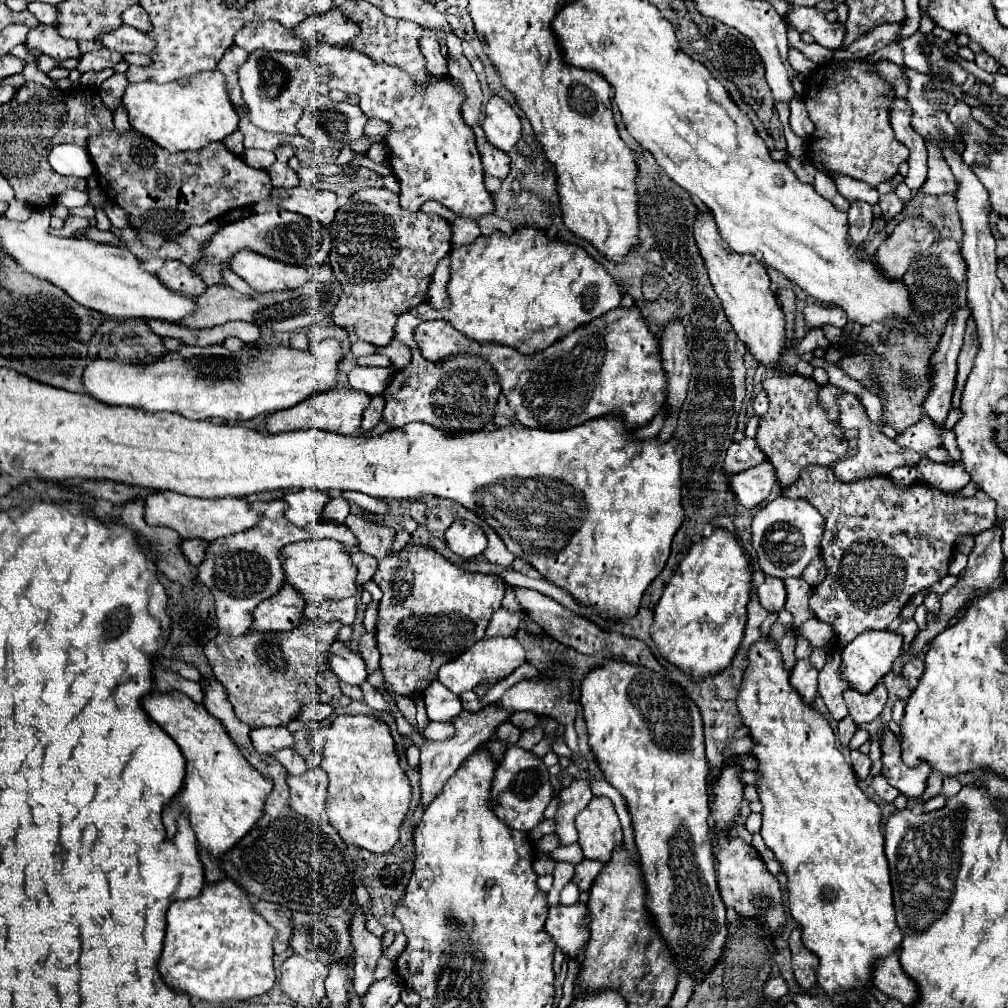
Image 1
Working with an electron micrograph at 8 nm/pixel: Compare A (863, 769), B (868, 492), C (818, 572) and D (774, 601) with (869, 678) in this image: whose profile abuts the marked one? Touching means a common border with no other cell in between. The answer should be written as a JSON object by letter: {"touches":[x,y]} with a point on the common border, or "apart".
{"A":"apart","B":{"touches":[862,632]},"C":"apart","D":"apart"}

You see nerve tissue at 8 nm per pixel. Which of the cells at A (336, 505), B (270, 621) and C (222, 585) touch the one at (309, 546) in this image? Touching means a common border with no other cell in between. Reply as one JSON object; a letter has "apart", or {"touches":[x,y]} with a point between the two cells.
{"A":"apart","B":{"touches":[297,592]},"C":{"touches":[305,540]}}

